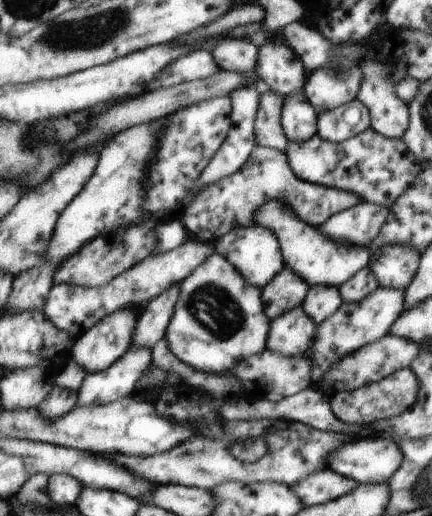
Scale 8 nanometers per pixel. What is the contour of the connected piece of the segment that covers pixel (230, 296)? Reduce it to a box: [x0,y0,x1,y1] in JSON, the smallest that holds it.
[165,252,271,375]

